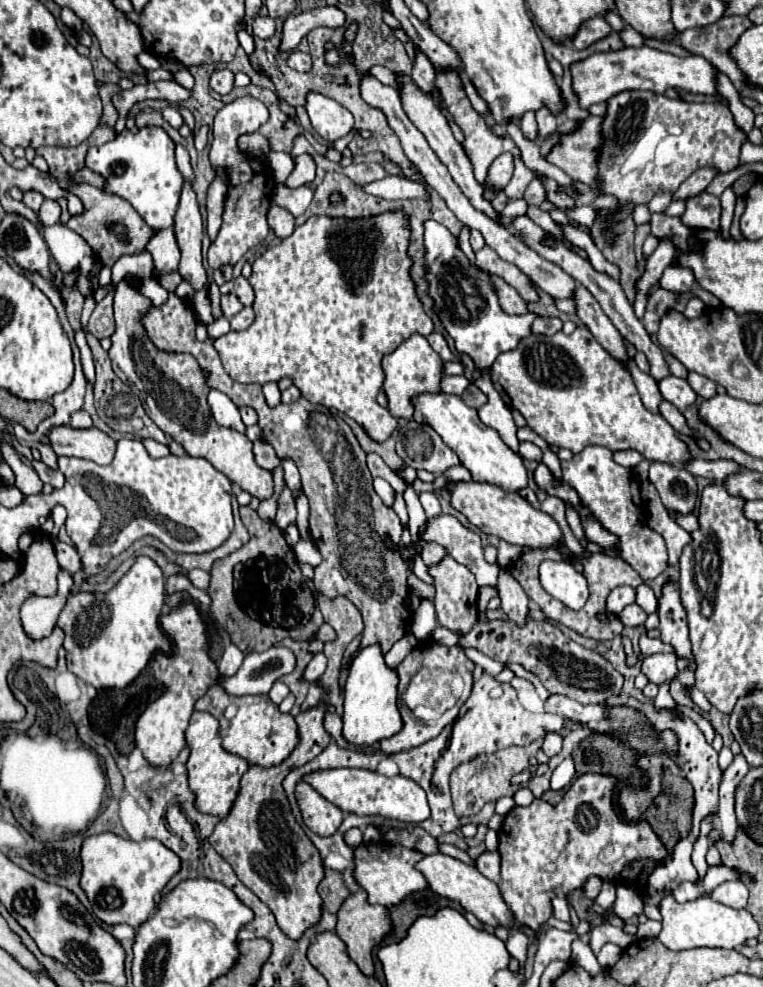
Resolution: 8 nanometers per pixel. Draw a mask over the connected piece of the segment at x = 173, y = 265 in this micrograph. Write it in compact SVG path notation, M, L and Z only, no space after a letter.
M173 229L157 231L157 235L149 241L147 251L153 255L153 265L161 273L171 273L177 269L179 259L181 259L181 251L179 251Z

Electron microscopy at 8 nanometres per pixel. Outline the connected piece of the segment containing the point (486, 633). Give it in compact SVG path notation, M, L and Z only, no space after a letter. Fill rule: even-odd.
M529 619L525 627L517 627L511 621L487 621L477 623L471 633L467 633L461 641L461 647L473 647L487 657L503 663L519 663L527 671L535 673L543 687L549 693L565 695L569 699L575 699L583 705L591 703L603 703L609 697L615 697L623 689L623 675L613 669L613 665L601 657L597 651L589 651L569 637L561 633L555 625L547 621L533 621Z

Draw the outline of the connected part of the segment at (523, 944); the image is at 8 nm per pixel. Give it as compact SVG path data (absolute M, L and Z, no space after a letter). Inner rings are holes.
M511 929L509 941L507 941L507 951L509 951L513 957L519 959L519 963L521 963L521 971L523 971L523 963L525 963L527 945L529 945L529 939L527 939L519 929Z

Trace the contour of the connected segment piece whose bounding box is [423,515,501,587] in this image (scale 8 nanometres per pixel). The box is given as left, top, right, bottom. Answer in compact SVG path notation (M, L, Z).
M439 515L435 519L429 519L423 539L431 539L431 541L443 545L447 555L457 559L457 563L469 567L473 571L473 575L477 577L479 587L485 587L485 585L497 587L501 567L497 563L489 565L483 559L481 537L475 531L463 527L457 517Z

